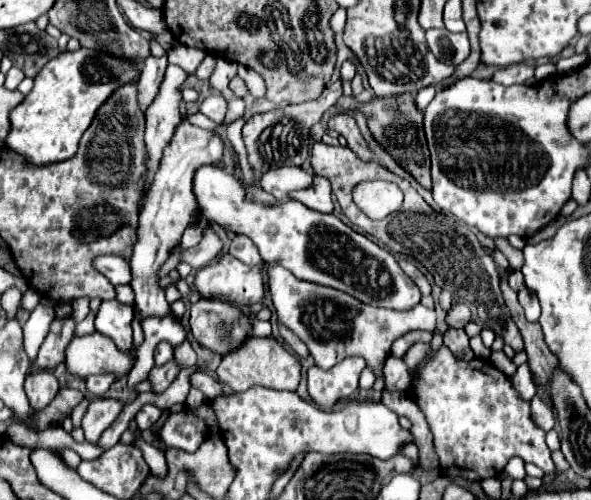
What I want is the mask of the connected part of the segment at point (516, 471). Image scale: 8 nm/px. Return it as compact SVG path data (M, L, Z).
M512 457L504 469L504 473L508 473L512 479L524 479L526 471L524 471L524 461L520 457Z

